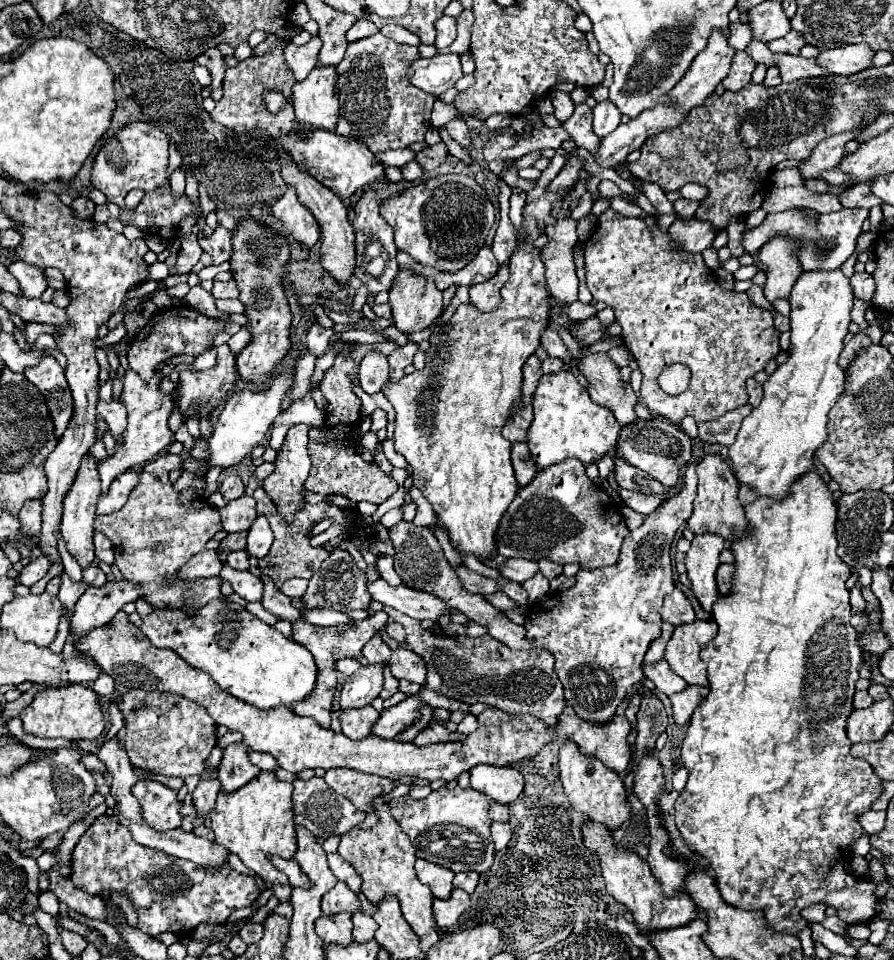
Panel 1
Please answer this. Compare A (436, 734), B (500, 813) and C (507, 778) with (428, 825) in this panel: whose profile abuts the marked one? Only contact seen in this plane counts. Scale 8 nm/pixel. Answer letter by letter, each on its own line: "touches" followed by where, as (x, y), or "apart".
A: apart
B: touches (488, 813)
C: touches (480, 792)

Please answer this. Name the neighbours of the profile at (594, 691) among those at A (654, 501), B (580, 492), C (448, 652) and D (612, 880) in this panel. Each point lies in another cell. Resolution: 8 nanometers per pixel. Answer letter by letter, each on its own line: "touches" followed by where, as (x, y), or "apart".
A: touches (658, 505)
B: touches (615, 562)
C: touches (554, 669)
D: apart

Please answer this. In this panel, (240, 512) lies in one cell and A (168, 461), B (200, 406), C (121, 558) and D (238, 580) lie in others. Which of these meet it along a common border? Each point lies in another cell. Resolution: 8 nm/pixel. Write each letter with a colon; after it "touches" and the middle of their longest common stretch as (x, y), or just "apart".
A: apart
B: apart
C: touches (220, 518)
D: apart

